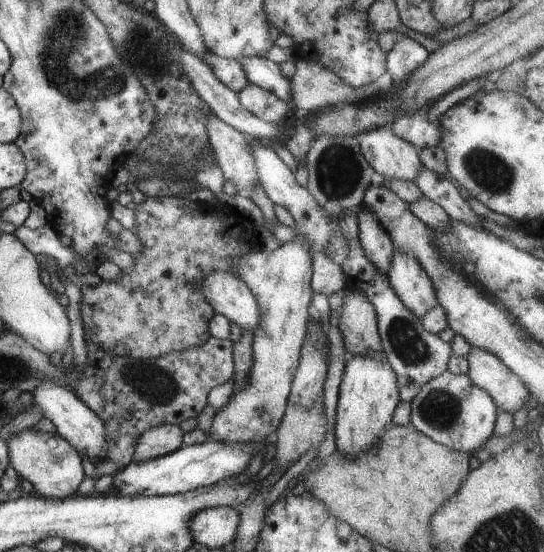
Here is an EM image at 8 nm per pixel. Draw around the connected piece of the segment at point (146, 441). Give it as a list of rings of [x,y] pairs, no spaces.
[[[165,424],[145,430],[139,438],[133,462],[155,459],[177,451],[183,443],[183,429],[179,424]]]

